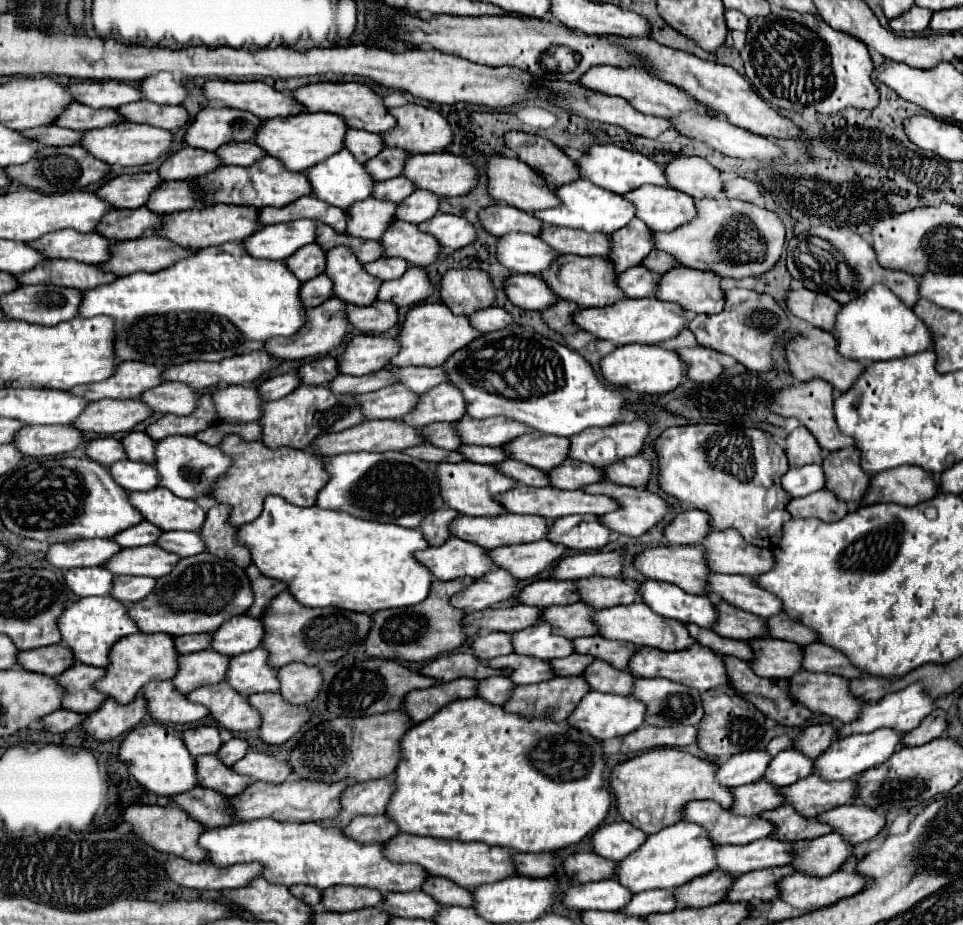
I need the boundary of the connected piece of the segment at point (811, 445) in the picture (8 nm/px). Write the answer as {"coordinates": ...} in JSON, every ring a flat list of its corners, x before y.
{"coordinates":[[796,427,786,437,786,457,788,457,790,467,804,467,804,465,822,461,820,445,806,431,806,427]]}

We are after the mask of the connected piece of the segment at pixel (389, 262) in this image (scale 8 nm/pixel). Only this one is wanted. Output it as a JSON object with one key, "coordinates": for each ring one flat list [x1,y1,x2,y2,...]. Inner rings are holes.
{"coordinates":[[382,257,382,261,372,261,370,265,364,265,364,269,380,281,388,281,402,277,402,273,408,269,408,263,396,257]]}

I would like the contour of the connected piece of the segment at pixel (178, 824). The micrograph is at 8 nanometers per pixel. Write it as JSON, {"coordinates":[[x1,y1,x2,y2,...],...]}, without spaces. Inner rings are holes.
{"coordinates":[[130,805,122,811,122,819,124,823,128,823,136,835,150,847,162,851,162,853,170,853,176,857,182,857,186,861,202,861,206,857,206,853,198,847,198,837,204,831,204,827,190,819,182,809,178,807,156,807,156,805]]}

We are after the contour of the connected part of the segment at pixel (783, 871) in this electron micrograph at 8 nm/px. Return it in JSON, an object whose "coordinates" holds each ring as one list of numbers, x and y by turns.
{"coordinates":[[792,865,750,871,746,875,740,875,738,879,734,879,734,883,724,899,726,901,744,901,748,905,772,901,778,897,778,889,776,889,778,881,784,875,792,875,792,873,794,873]]}

